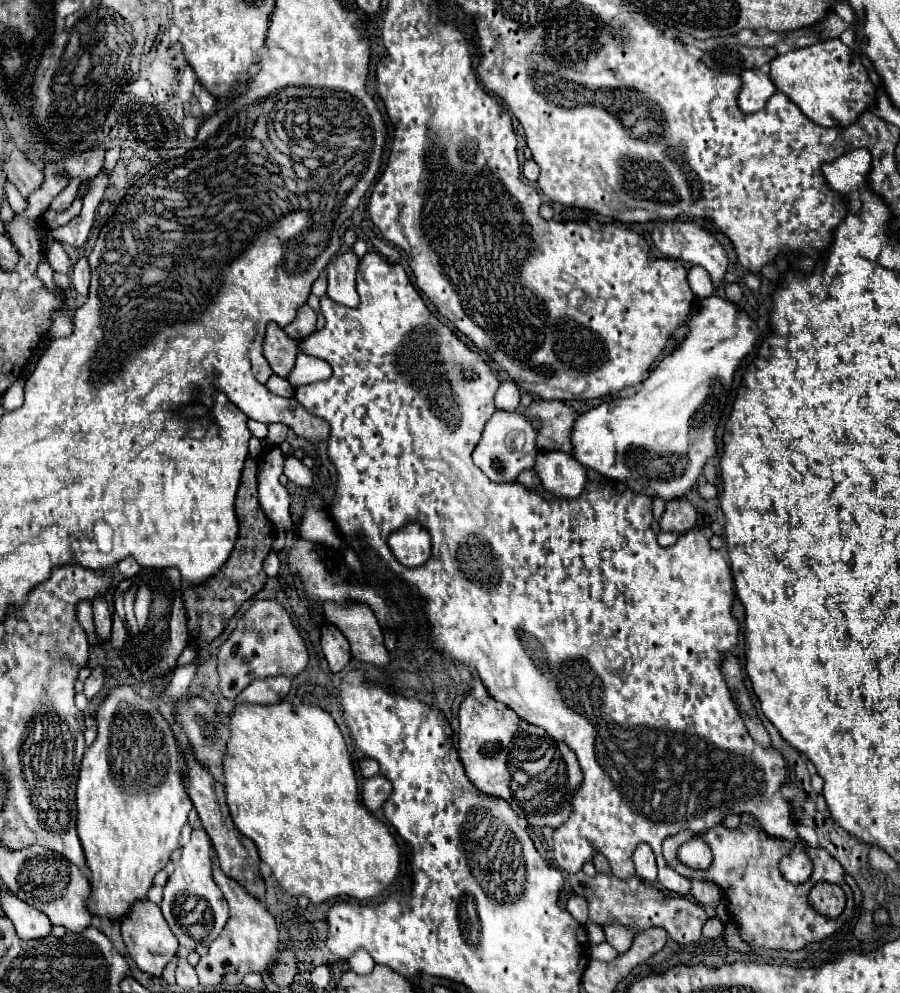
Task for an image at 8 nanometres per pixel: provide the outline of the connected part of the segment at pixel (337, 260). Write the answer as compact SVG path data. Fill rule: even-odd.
M348 251L342 255L336 255L332 263L328 263L328 297L346 307L356 307L360 303L360 297L356 293L356 267L358 257Z

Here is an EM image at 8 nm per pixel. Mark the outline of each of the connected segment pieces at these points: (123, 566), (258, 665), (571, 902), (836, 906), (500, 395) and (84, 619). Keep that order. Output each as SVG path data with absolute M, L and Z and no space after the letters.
M126 557L126 559L122 559L120 563L118 563L118 571L124 575L124 577L132 577L132 575L136 575L138 573L138 563L132 559L132 557Z
M256 601L238 621L230 639L218 653L218 689L226 699L236 699L254 679L288 675L294 677L308 665L308 651L288 613L276 601Z
M570 895L568 899L569 913L581 924L585 925L588 921L588 903L580 895Z
M816 883L808 899L810 899L810 905L826 917L838 917L846 905L844 891L832 883Z
M504 381L496 395L494 395L494 405L496 409L500 411L518 411L520 407L520 393L518 393L518 387L514 381Z
M82 601L82 603L78 605L78 619L80 619L80 625L86 629L90 643L96 643L96 635L94 635L94 621L92 621L92 603Z

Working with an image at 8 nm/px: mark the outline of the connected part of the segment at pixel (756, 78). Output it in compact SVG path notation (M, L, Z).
M758 69L742 73L742 91L740 91L738 103L744 113L756 113L764 109L764 105L774 93L776 93L776 87L766 73Z

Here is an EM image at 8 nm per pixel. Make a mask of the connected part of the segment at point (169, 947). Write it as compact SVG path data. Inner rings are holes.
M136 901L134 903L128 919L122 921L122 937L124 937L124 943L128 947L130 957L136 961L136 965L142 971L146 971L150 975L156 975L156 977L162 975L164 967L174 959L176 949L178 949L178 939L170 931L160 907L150 903L150 901L140 901L140 903Z

